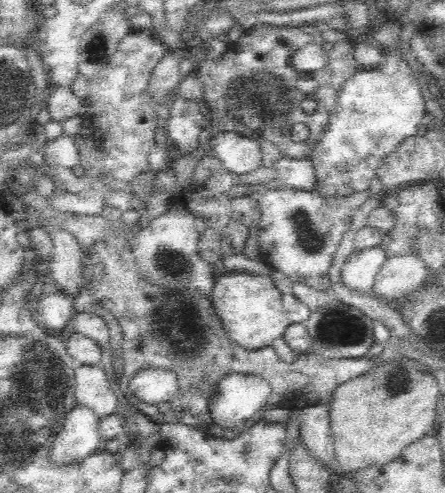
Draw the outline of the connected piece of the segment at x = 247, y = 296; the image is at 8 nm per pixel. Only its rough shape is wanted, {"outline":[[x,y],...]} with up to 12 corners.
{"outline":[[229,271],[210,299],[247,350],[291,324],[270,275]]}

